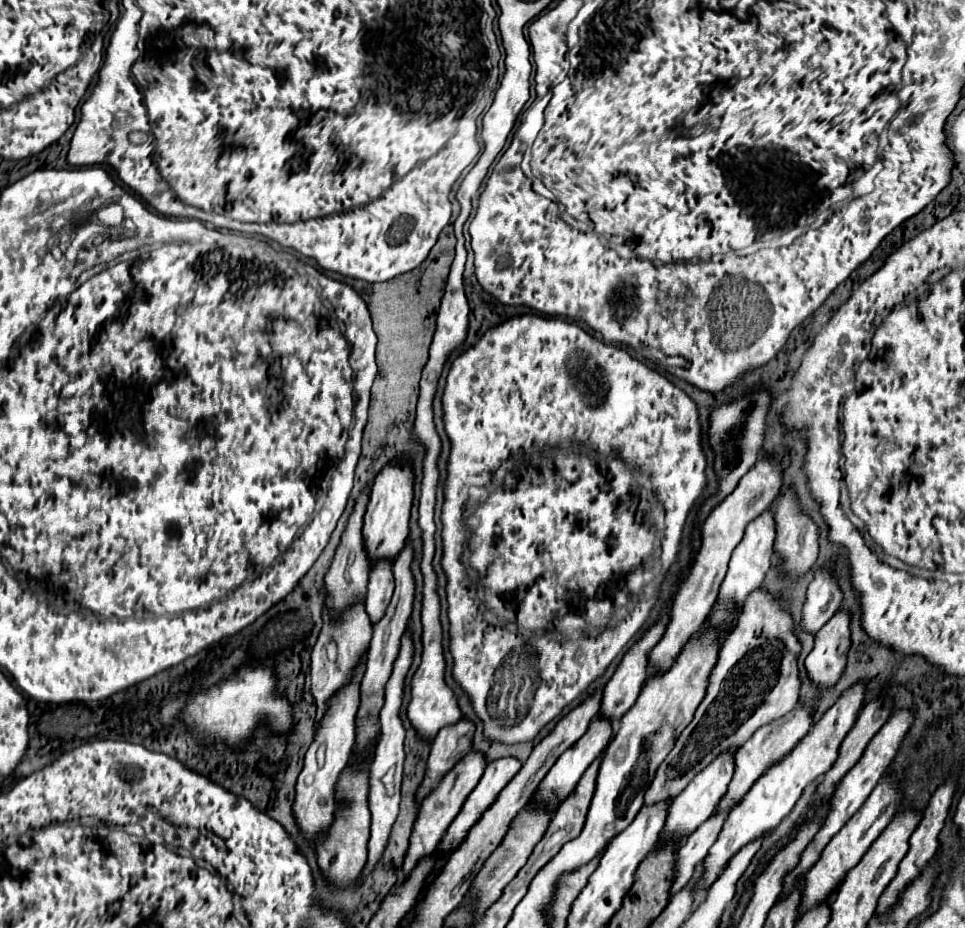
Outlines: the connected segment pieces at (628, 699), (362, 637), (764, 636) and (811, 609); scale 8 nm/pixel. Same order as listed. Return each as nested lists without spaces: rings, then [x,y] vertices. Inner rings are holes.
[[[664,612],[662,618],[658,620],[658,624],[652,626],[648,632],[644,632],[644,636],[624,654],[616,674],[612,676],[612,680],[606,684],[606,688],[602,692],[602,702],[600,702],[600,710],[598,710],[596,718],[606,718],[606,720],[614,722],[614,720],[620,720],[630,710],[630,706],[634,706],[634,702],[638,698],[638,692],[640,692],[640,688],[646,680],[646,652],[650,652],[650,648],[654,648],[654,644],[662,638],[662,632],[666,630],[668,618],[670,618],[670,614]]]
[[[364,602],[346,610],[346,614],[342,614],[342,620],[338,624],[330,624],[328,610],[324,608],[324,628],[318,636],[314,650],[312,650],[312,694],[314,694],[316,706],[318,706],[314,730],[320,728],[320,722],[326,716],[328,702],[334,696],[334,692],[342,690],[354,678],[354,672],[358,668],[358,660],[362,660],[362,652],[368,652],[370,636],[372,636],[372,624],[368,620],[368,614],[364,612]],[[330,644],[334,644],[338,656],[330,654]]]
[[[754,590],[750,598],[746,600],[744,614],[738,620],[738,626],[734,632],[726,638],[722,652],[718,654],[718,664],[714,672],[710,672],[710,684],[706,686],[706,696],[702,698],[702,704],[696,708],[694,720],[684,728],[684,732],[678,736],[672,752],[666,756],[666,760],[658,766],[656,776],[646,790],[644,804],[658,804],[664,800],[672,800],[678,796],[690,780],[702,772],[716,756],[728,750],[736,750],[742,746],[750,736],[764,724],[770,724],[782,716],[786,716],[798,702],[798,690],[800,690],[800,678],[798,678],[798,654],[800,654],[800,642],[792,634],[792,616],[780,608],[778,602],[774,602],[764,590]]]
[[[818,572],[806,592],[806,604],[802,608],[802,630],[816,634],[838,610],[842,592],[836,580],[826,572]]]

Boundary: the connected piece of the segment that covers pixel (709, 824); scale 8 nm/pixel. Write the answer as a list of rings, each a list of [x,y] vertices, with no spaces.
[[[712,814],[710,820],[706,820],[678,850],[676,854],[676,872],[674,872],[674,880],[670,886],[670,896],[676,894],[678,890],[682,890],[694,876],[696,864],[706,856],[710,844],[714,844],[714,840],[718,838],[718,832],[722,830],[726,816],[724,814]]]

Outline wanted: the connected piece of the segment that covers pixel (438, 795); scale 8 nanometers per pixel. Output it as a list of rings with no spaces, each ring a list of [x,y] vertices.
[[[470,752],[466,758],[462,758],[460,764],[454,766],[452,772],[448,772],[444,776],[444,780],[434,788],[434,792],[424,800],[424,804],[420,806],[420,812],[418,812],[418,818],[414,822],[414,828],[412,828],[412,836],[410,836],[410,846],[406,850],[406,856],[404,856],[404,866],[402,866],[402,880],[406,880],[412,872],[412,868],[416,868],[416,864],[426,858],[426,856],[432,856],[442,840],[442,836],[446,834],[446,828],[452,824],[454,816],[458,816],[464,800],[468,798],[468,794],[476,788],[482,772],[484,772],[484,756],[478,754],[478,752]]]

